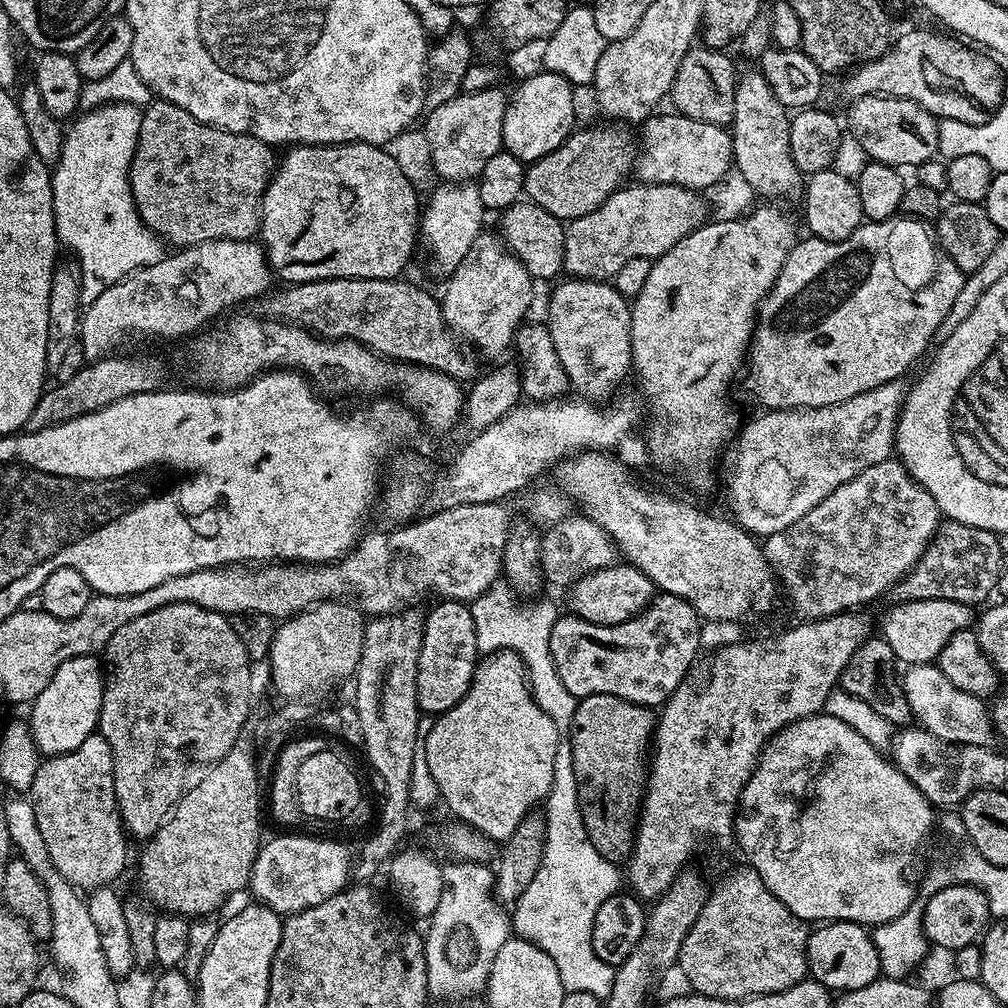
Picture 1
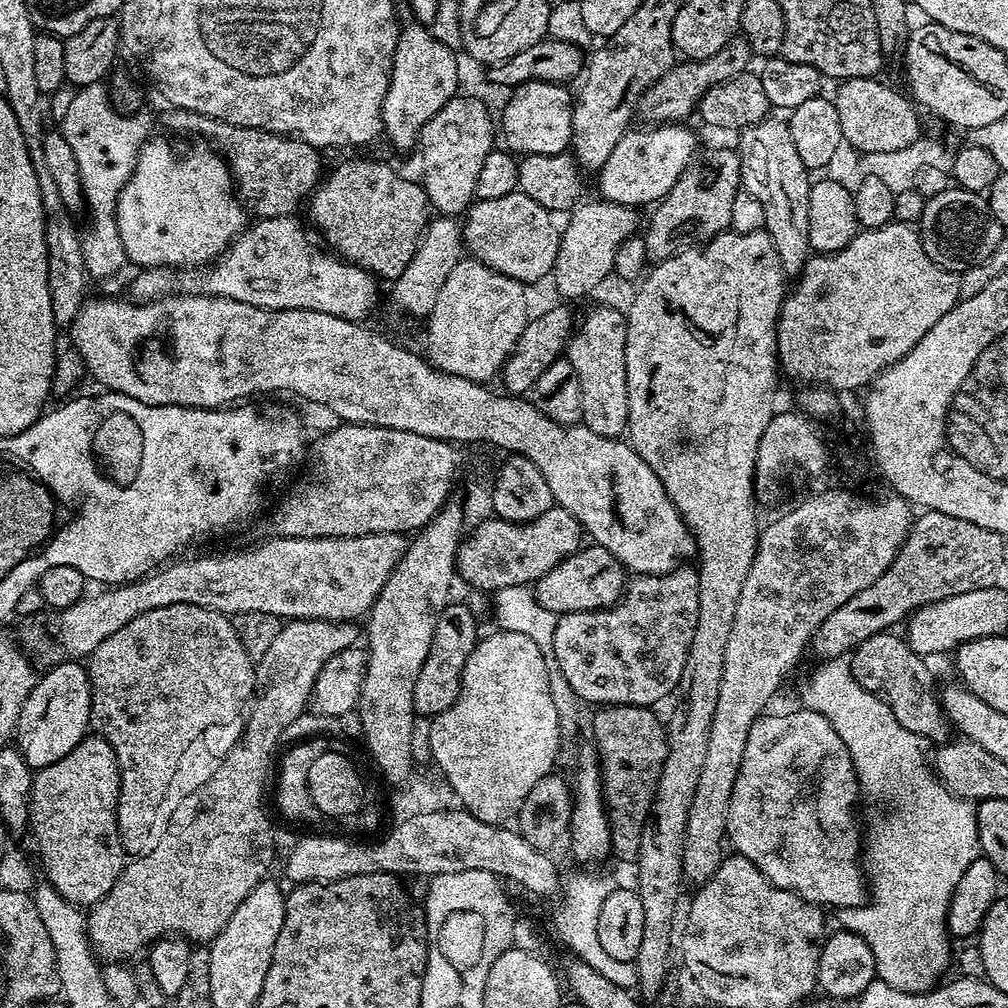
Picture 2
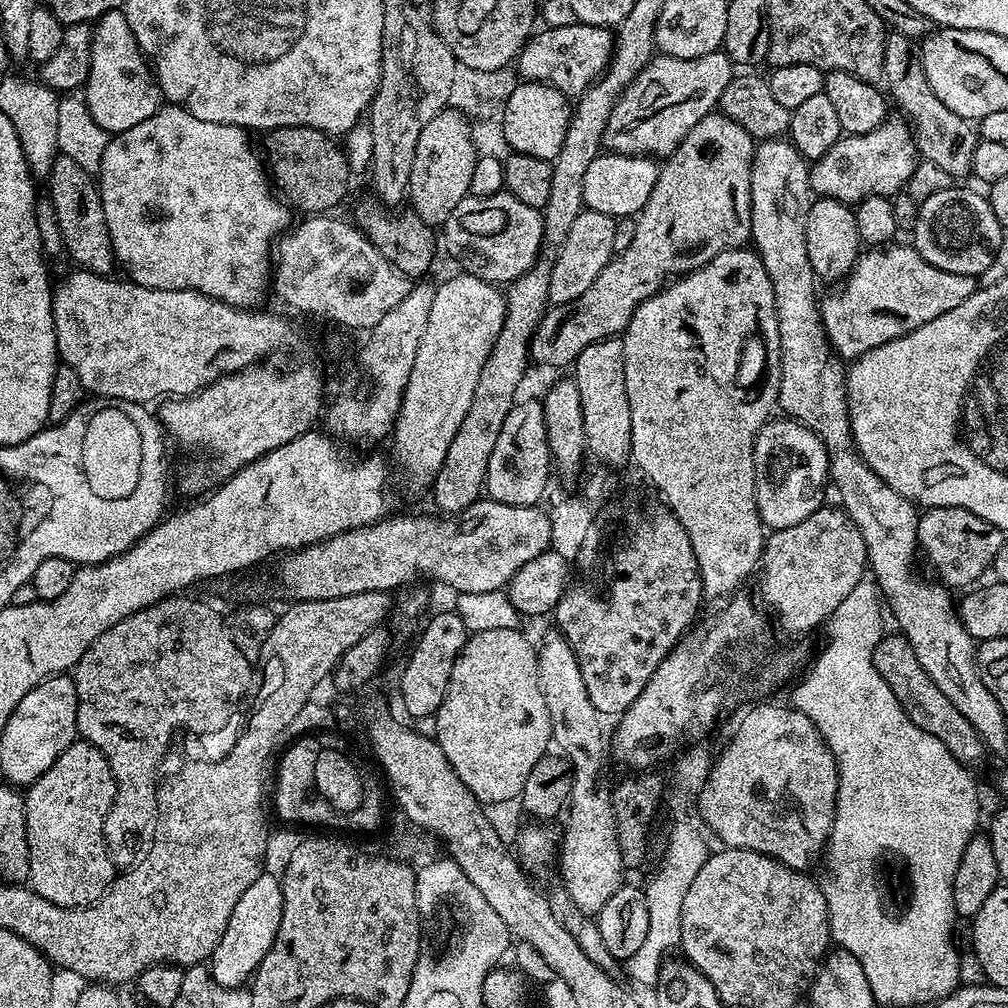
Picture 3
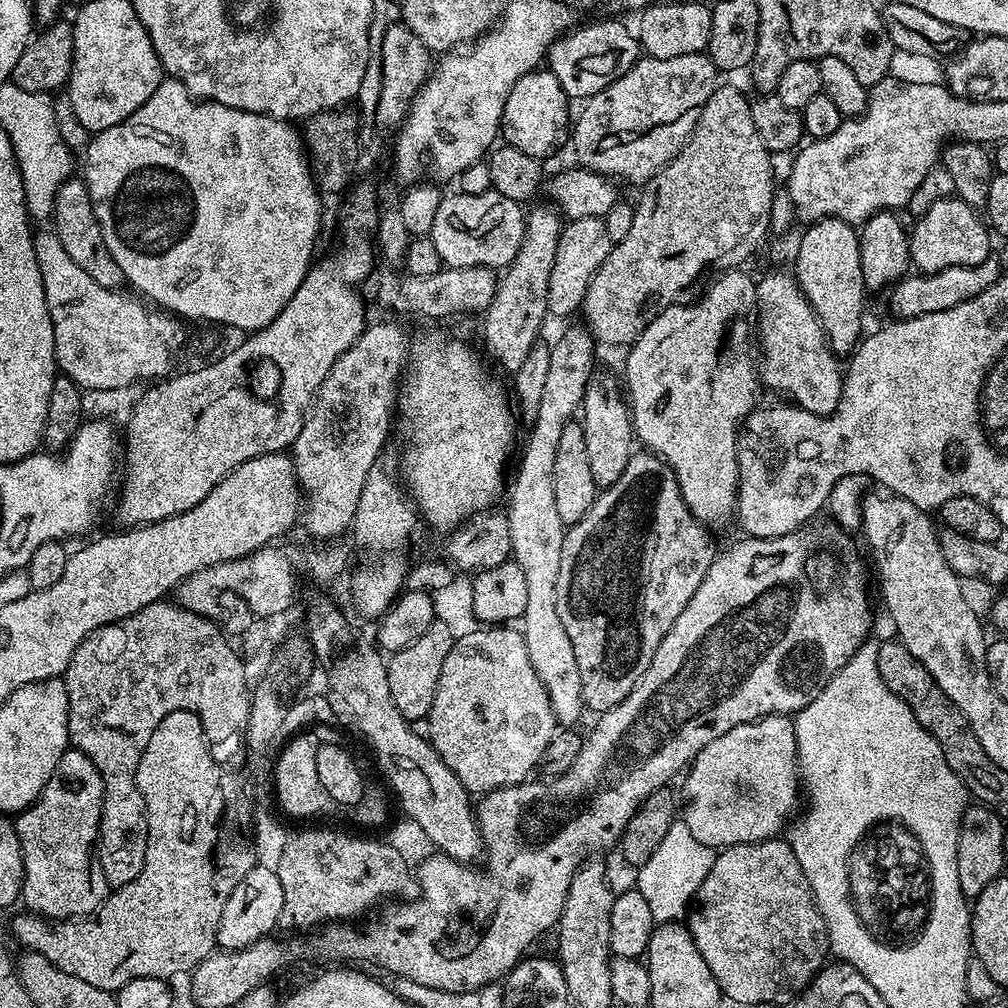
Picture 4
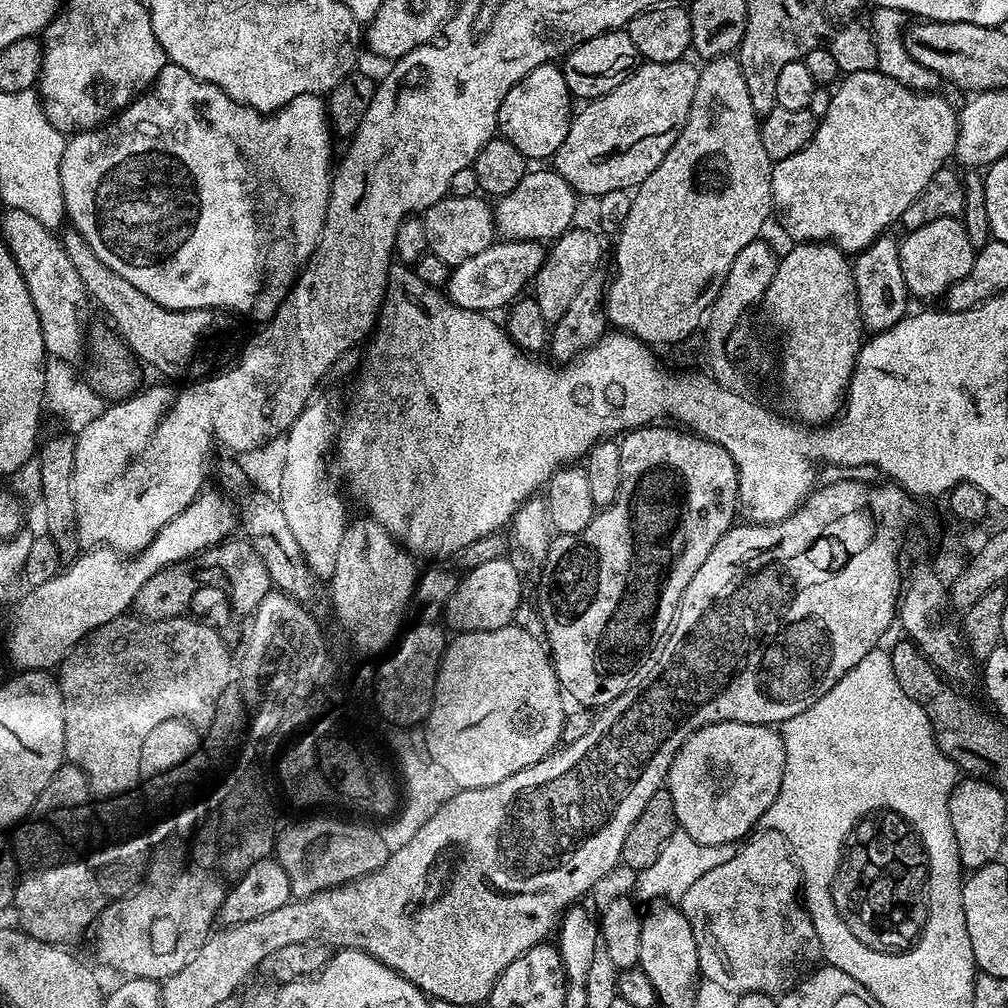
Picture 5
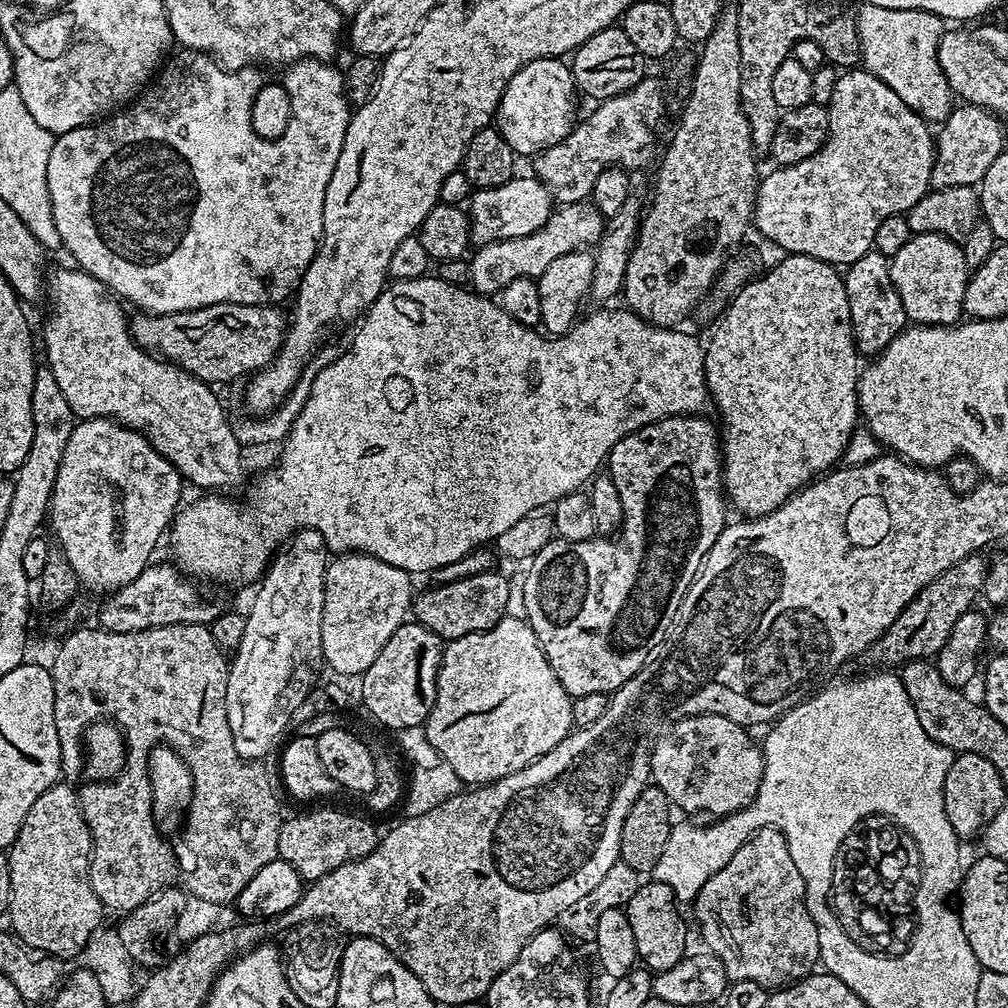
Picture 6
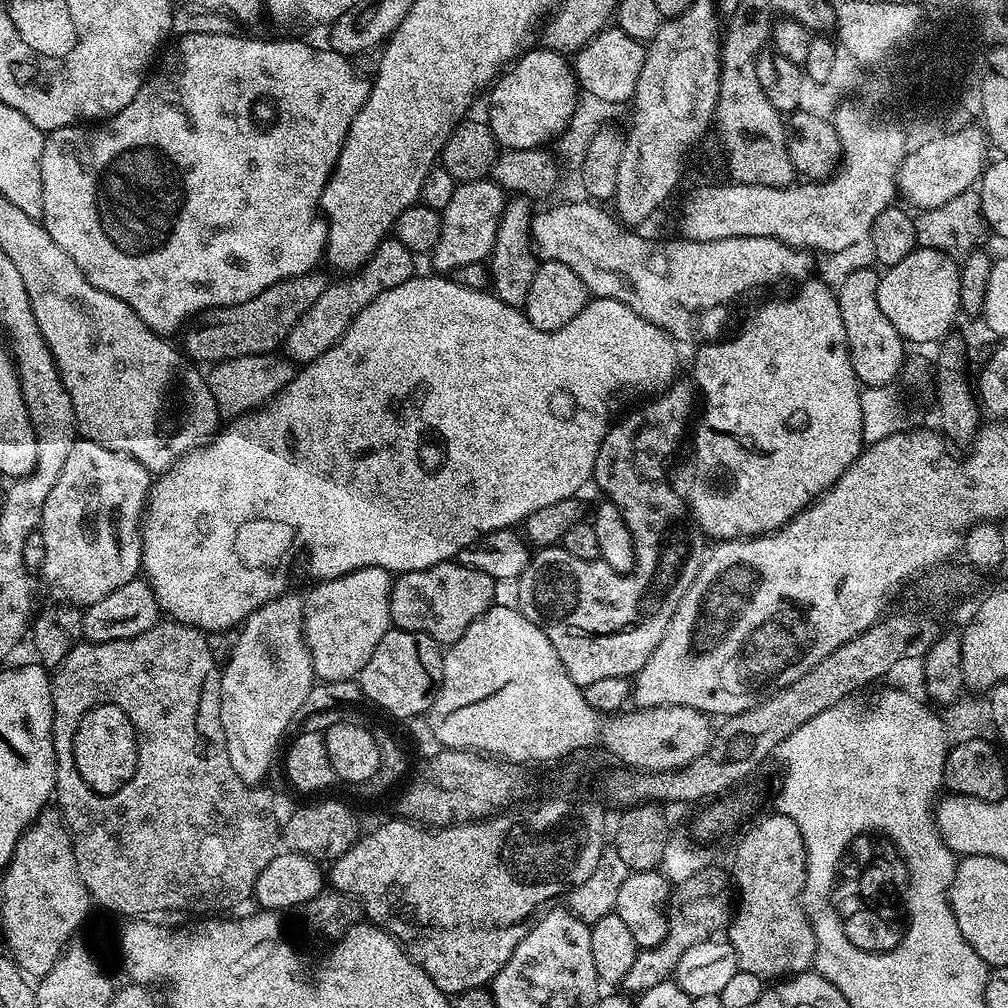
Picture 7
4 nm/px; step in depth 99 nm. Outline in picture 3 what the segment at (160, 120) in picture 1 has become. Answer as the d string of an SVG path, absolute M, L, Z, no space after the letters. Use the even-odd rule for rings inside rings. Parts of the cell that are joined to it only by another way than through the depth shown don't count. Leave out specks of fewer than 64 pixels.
M310 126L273 128L265 136L268 137L264 140L262 156L266 161L266 171L289 209L304 212L300 214L328 214L336 210L348 192L348 160L336 145L339 143L322 130L314 130Z

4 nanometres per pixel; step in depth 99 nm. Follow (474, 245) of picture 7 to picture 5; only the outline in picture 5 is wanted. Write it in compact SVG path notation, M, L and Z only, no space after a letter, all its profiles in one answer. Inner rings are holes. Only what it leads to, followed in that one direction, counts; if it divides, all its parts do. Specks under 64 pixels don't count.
M540 166L537 170L529 170L518 182L518 186L510 194L499 197L495 201L496 230L501 237L514 240L535 240L551 242L573 227L576 216L576 193L551 167Z

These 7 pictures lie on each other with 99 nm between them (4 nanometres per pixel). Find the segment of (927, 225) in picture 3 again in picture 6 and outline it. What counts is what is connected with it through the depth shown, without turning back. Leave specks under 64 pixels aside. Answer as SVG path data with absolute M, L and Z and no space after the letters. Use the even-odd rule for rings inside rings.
M912 234L902 250L890 258L890 278L894 282L894 290L898 290L898 298L902 298L904 312L913 325L957 323L965 315L964 295L969 275L963 247L942 234Z

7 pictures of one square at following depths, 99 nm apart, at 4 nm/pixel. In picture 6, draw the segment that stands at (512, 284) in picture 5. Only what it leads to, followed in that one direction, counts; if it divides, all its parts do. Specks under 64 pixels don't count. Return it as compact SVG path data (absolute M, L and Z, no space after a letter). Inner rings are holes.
M591 202L561 204L538 230L513 240L499 240L481 244L471 253L468 266L468 284L471 291L489 298L495 297L506 285L521 278L538 278L562 254L570 254L581 246L595 245L604 229L605 217Z

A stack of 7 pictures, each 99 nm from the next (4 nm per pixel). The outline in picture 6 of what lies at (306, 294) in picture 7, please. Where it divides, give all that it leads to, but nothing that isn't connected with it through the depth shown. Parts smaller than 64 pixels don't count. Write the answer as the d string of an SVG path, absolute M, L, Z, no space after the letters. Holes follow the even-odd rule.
M215 304L161 316L136 314L136 317L131 317L130 327L134 342L139 348L167 363L178 365L202 382L219 386L228 384L239 376L249 377L268 365L284 345L289 323L285 309L275 304Z

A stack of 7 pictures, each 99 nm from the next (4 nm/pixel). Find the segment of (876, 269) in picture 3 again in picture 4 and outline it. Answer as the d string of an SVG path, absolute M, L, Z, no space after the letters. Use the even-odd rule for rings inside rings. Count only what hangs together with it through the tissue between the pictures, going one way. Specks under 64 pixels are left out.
M990 254L982 262L978 262L978 266L950 266L941 272L912 275L905 275L903 280L897 280L891 285L888 308L893 312L893 317L921 316L938 310L950 310L950 306L970 302L970 298L982 294L982 290L994 286L994 282L1002 275L1002 265L999 255Z

